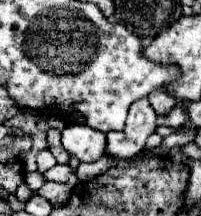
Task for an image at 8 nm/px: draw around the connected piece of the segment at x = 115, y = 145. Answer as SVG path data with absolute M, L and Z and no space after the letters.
M148 99L132 103L124 131L107 133L106 153L118 159L130 159L144 149L150 133L156 131L156 113Z

